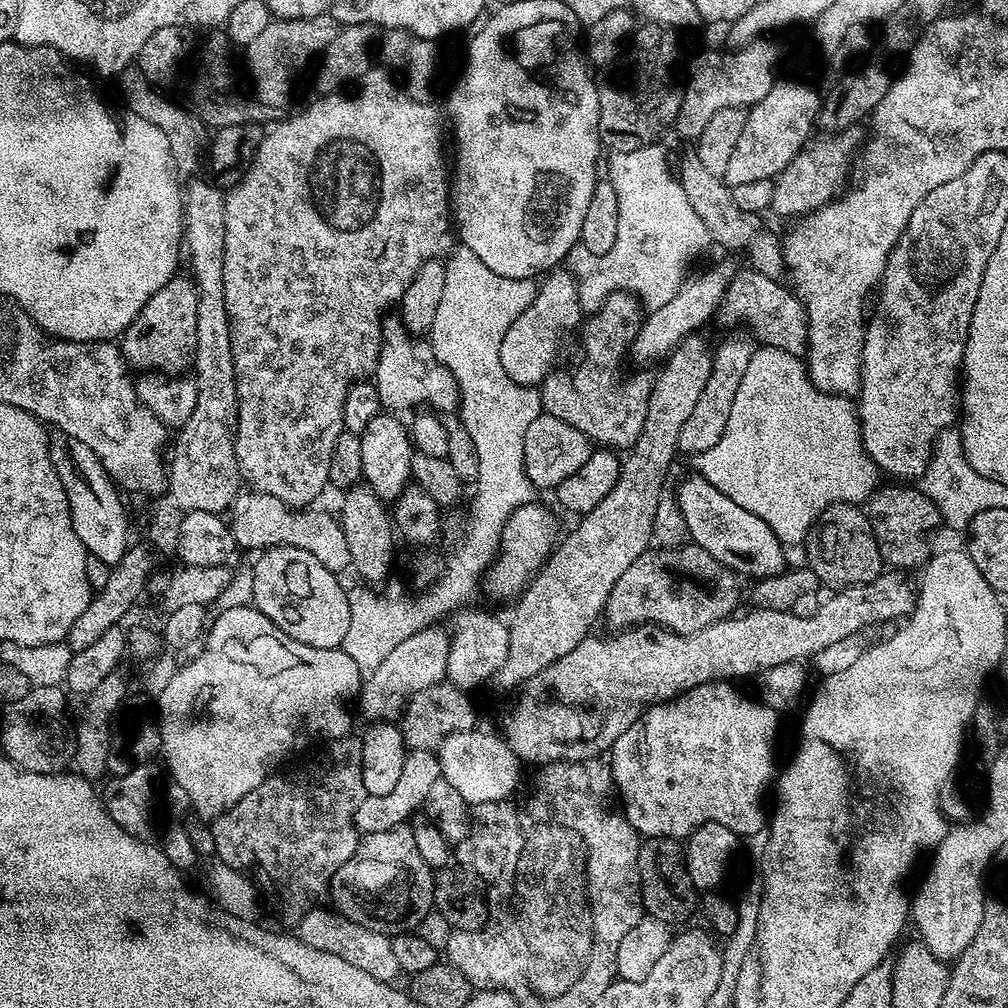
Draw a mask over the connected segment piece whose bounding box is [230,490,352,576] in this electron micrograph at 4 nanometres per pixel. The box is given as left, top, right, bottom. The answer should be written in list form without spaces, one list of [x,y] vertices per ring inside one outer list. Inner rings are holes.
[[[246,490],[239,494],[230,509],[230,527],[237,547],[263,550],[278,545],[290,545],[314,554],[324,566],[337,576],[352,565],[349,540],[342,522],[322,510],[299,510],[274,495]]]

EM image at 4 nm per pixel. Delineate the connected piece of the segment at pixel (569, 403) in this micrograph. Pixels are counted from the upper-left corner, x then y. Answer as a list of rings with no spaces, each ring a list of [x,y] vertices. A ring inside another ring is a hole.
[[[631,291],[612,292],[583,325],[584,357],[580,365],[573,372],[552,370],[538,385],[547,415],[573,424],[600,446],[615,446],[620,450],[631,448],[646,422],[653,373],[648,370],[636,370],[640,372],[633,376],[620,373],[620,363],[624,356],[626,360],[632,339],[642,323],[640,305],[641,301]]]

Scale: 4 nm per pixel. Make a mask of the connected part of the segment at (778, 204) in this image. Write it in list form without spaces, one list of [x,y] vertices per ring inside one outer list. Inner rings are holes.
[[[836,134],[825,139],[828,141],[821,152],[815,142],[809,143],[781,170],[771,187],[772,204],[782,215],[788,216],[793,212],[796,218],[803,217],[827,204],[845,187],[844,179],[848,176],[848,138],[847,135]]]

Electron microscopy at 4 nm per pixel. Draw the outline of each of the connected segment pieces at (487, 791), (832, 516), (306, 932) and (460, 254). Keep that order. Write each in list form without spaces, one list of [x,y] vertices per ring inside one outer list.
[[[455,732],[438,745],[440,775],[470,806],[489,804],[509,793],[509,789],[522,776],[521,761],[512,751],[503,735],[492,732]]]
[[[832,504],[818,521],[818,530],[809,532],[806,541],[808,548],[807,567],[813,568],[821,585],[828,590],[849,588],[855,584],[869,584],[886,565],[878,550],[874,530],[868,521],[868,513],[863,507],[854,504]]]
[[[331,907],[311,908],[299,922],[298,938],[306,942],[306,946],[314,946],[314,950],[326,950],[326,954],[343,958],[353,966],[358,966],[358,970],[366,970],[366,974],[379,980],[392,982],[397,979],[395,976],[401,975],[398,961],[394,958],[392,936],[389,933],[366,930],[366,926],[358,926],[358,922],[350,922],[350,918],[341,916]]]
[[[460,246],[452,261],[447,261],[444,277],[446,286],[442,290],[442,302],[438,302],[430,329],[432,348],[443,367],[452,364],[448,369],[452,376],[468,368],[468,376],[476,380],[476,368],[484,368],[484,364],[496,360],[496,344],[502,346],[511,324],[530,306],[537,285],[528,278],[499,276],[466,246]]]

